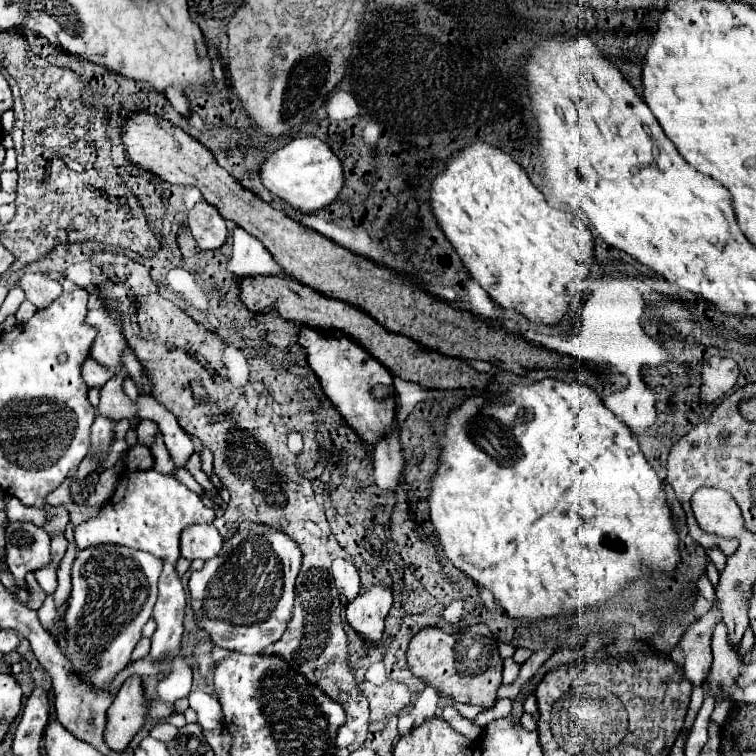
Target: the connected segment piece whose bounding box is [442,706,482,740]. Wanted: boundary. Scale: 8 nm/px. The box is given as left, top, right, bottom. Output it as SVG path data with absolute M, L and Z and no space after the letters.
M446 706L444 708L444 716L442 716L456 732L460 732L460 734L464 734L466 738L470 738L470 740L476 740L478 736L480 736L480 732L482 732L482 728L478 726L478 724L474 724L472 720L468 720L468 718L464 718L456 708L452 708L452 706Z

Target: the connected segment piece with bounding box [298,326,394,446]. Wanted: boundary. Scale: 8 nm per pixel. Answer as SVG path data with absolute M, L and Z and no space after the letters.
M302 328L300 330L300 346L306 348L308 362L316 376L320 378L320 384L326 392L326 396L332 400L336 410L344 414L344 420L348 426L352 426L368 446L374 446L378 438L382 438L386 432L390 432L394 422L394 400L376 400L374 388L378 384L392 388L392 376L390 372L372 356L368 354L360 344L356 344L348 334L342 332L328 332L320 328Z

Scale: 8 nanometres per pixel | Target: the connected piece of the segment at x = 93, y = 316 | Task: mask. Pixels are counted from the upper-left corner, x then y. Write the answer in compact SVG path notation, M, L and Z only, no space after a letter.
M104 306L98 310L90 310L88 322L98 328L98 336L90 348L90 356L96 358L108 370L114 370L116 366L122 368L120 358L128 344L124 342L120 320L116 318L116 306Z

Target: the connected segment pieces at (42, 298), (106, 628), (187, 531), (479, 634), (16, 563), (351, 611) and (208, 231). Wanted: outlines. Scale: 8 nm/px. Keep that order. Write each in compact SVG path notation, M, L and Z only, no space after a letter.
M26 272L16 284L24 290L26 300L30 300L36 308L50 306L62 294L62 284L40 272Z
M100 544L80 550L72 564L72 596L66 612L66 640L64 656L72 662L74 670L94 686L104 686L130 662L132 650L142 638L142 626L152 618L158 598L158 576L162 562L148 552L132 550L118 544Z
M196 524L184 528L182 540L180 540L180 552L184 558L194 560L210 560L222 550L222 536L212 524Z
M474 624L452 634L440 628L420 630L408 646L408 666L414 676L454 702L476 704L484 710L496 704L496 692L502 684L502 658L498 654L498 640L486 624Z
M12 522L6 528L6 554L8 570L23 589L28 572L50 564L50 536L32 522Z
M372 586L346 606L348 624L364 642L376 646L384 634L384 620L392 608L392 592L386 586Z
M206 200L196 204L194 210L190 210L188 226L202 250L218 250L226 242L226 220Z

